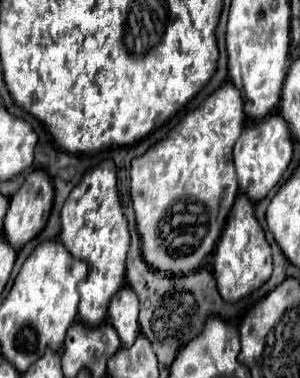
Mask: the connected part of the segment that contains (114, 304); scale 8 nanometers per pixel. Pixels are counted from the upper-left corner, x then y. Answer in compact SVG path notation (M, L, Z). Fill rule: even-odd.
M122 287L116 297L110 301L108 309L108 319L110 325L116 329L122 347L130 347L136 337L140 335L140 325L138 325L138 297L132 289Z

